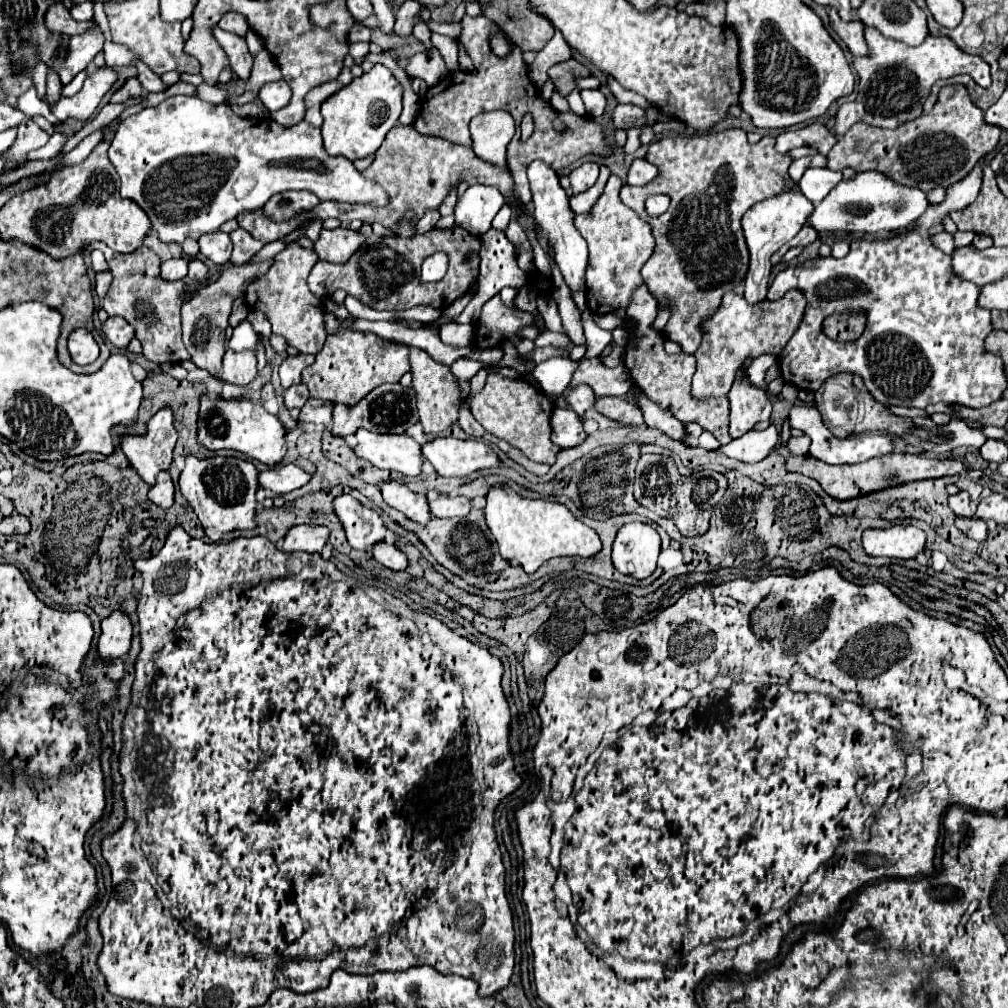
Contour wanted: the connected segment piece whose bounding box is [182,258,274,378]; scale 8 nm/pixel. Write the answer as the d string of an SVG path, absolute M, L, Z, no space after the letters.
M274 258L264 262L254 262L246 266L230 266L224 268L216 282L202 288L194 298L186 300L182 304L182 332L184 332L184 346L190 352L190 360L198 366L210 372L212 376L220 376L222 370L222 354L226 352L226 328L228 328L228 316L232 310L232 302L240 296L244 296L246 286L258 278L258 274L266 274L266 270L274 264Z

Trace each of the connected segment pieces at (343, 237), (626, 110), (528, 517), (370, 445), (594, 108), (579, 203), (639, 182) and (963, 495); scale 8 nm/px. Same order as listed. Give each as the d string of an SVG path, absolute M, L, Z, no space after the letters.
M336 228L336 230L322 230L320 238L314 242L314 252L320 256L320 260L342 264L348 262L348 258L358 250L358 246L364 242L364 236L360 232L354 232L350 228Z
M618 104L614 110L614 124L616 128L634 128L634 126L642 126L646 118L646 112L638 106L632 104Z
M492 488L486 496L486 522L508 562L516 562L526 574L534 574L546 560L558 556L590 558L602 550L598 534L572 516L572 512L552 500L530 500L510 488Z
M358 430L358 446L354 452L380 470L396 470L416 478L422 474L422 446L408 434L372 434Z
M580 90L582 100L586 104L586 110L592 118L602 116L604 108L606 108L606 96L600 90Z
M600 166L600 178L596 180L596 184L594 184L592 188L588 188L586 192L582 192L582 194L570 198L570 206L574 208L574 214L588 212L588 210L594 206L594 202L600 198L602 190L604 190L608 178L610 178L610 170L608 170L606 166Z
M640 158L634 160L628 172L628 184L630 186L646 186L648 182L652 182L658 176L658 168L654 164L650 164L648 160Z
M958 492L958 494L950 496L948 502L950 502L950 508L954 510L956 516L962 516L962 518L972 518L974 516L974 512L970 508L970 496L968 496L968 492Z

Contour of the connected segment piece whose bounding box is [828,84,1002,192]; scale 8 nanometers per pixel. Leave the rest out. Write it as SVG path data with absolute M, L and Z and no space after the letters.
M946 86L928 114L922 114L894 130L854 124L830 150L828 168L854 168L856 172L878 170L894 182L920 188L922 192L928 192L934 186L948 188L960 182L980 158L998 146L1000 132L1002 130L998 126L984 122L984 112L970 104L970 96L964 86Z

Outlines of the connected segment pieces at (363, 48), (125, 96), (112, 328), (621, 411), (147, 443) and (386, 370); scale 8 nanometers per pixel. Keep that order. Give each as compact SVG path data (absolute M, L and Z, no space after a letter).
M356 42L356 44L350 44L350 56L354 58L354 62L360 66L366 56L370 54L370 46L366 42Z
M128 78L126 84L112 96L110 102L114 102L114 104L124 104L124 102L128 102L130 98L142 98L144 94L146 94L146 92L144 92L142 84L138 82L138 78Z
M108 318L104 324L102 324L102 332L104 336L120 350L128 348L130 340L136 336L136 330L134 326L130 326L124 318Z
M596 398L596 410L608 416L610 420L616 420L628 426L636 426L636 428L644 426L644 418L638 406L630 404L624 398Z
M162 408L150 422L144 436L122 436L122 452L128 456L132 468L144 478L146 484L154 486L158 472L170 470L172 450L178 434L172 426L172 412Z
M346 328L326 338L326 344L316 354L314 364L302 372L302 382L308 386L312 398L354 406L376 386L384 382L400 382L406 372L410 372L410 360L404 344L388 342L372 332L356 332Z

